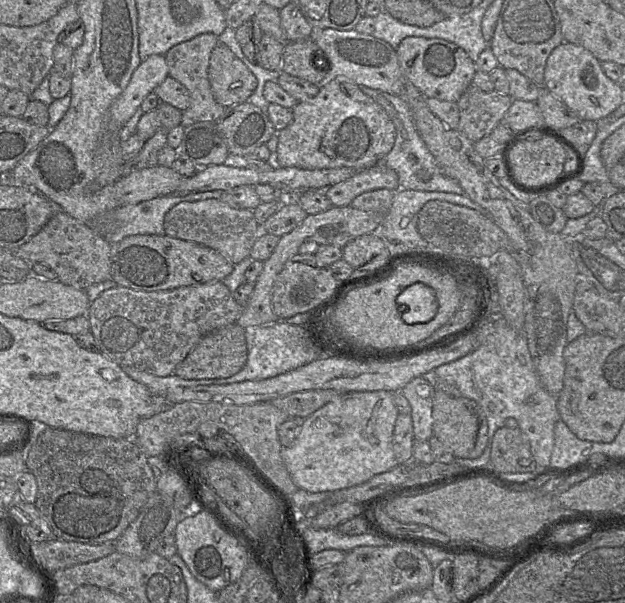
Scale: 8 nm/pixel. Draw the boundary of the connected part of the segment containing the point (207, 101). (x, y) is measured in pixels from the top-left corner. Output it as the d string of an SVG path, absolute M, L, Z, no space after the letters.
M202 33L173 46L164 55L168 65L168 76L184 85L190 95L190 105L182 112L181 124L184 127L197 122L216 122L225 112L226 108L215 100L208 79L209 60L218 39L213 33Z

